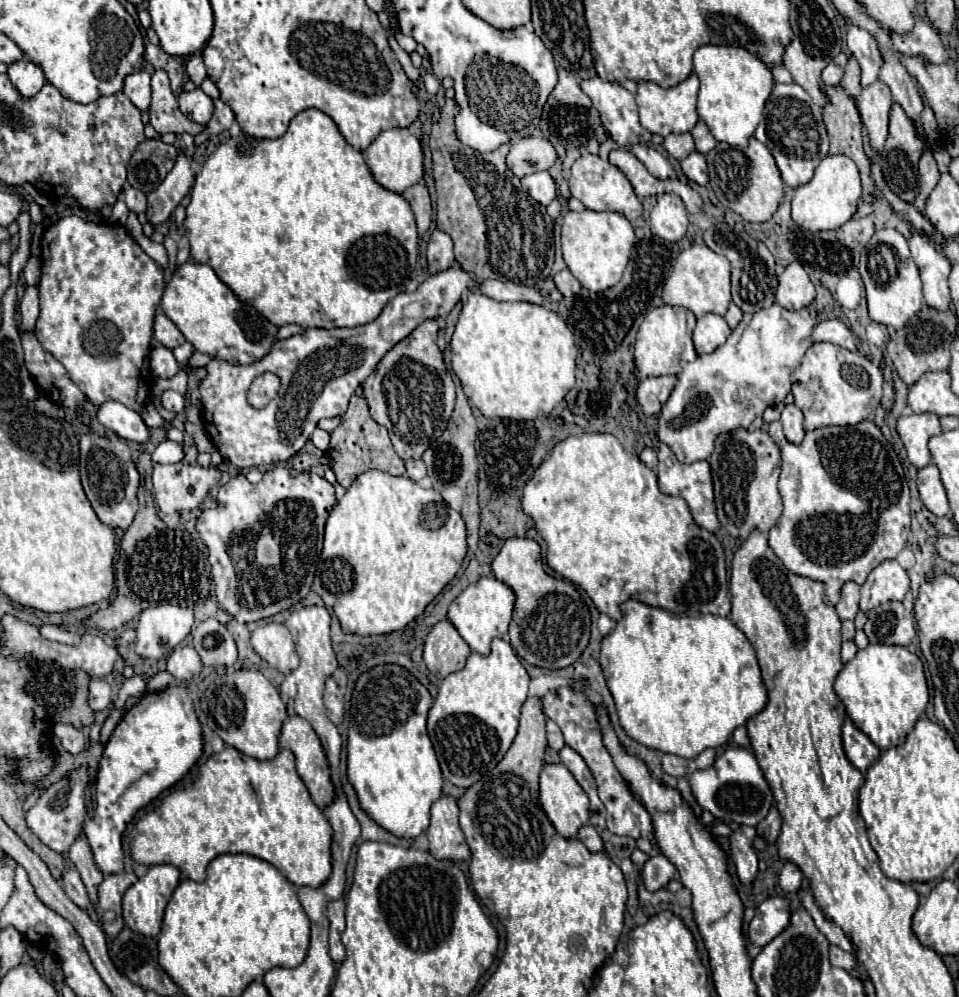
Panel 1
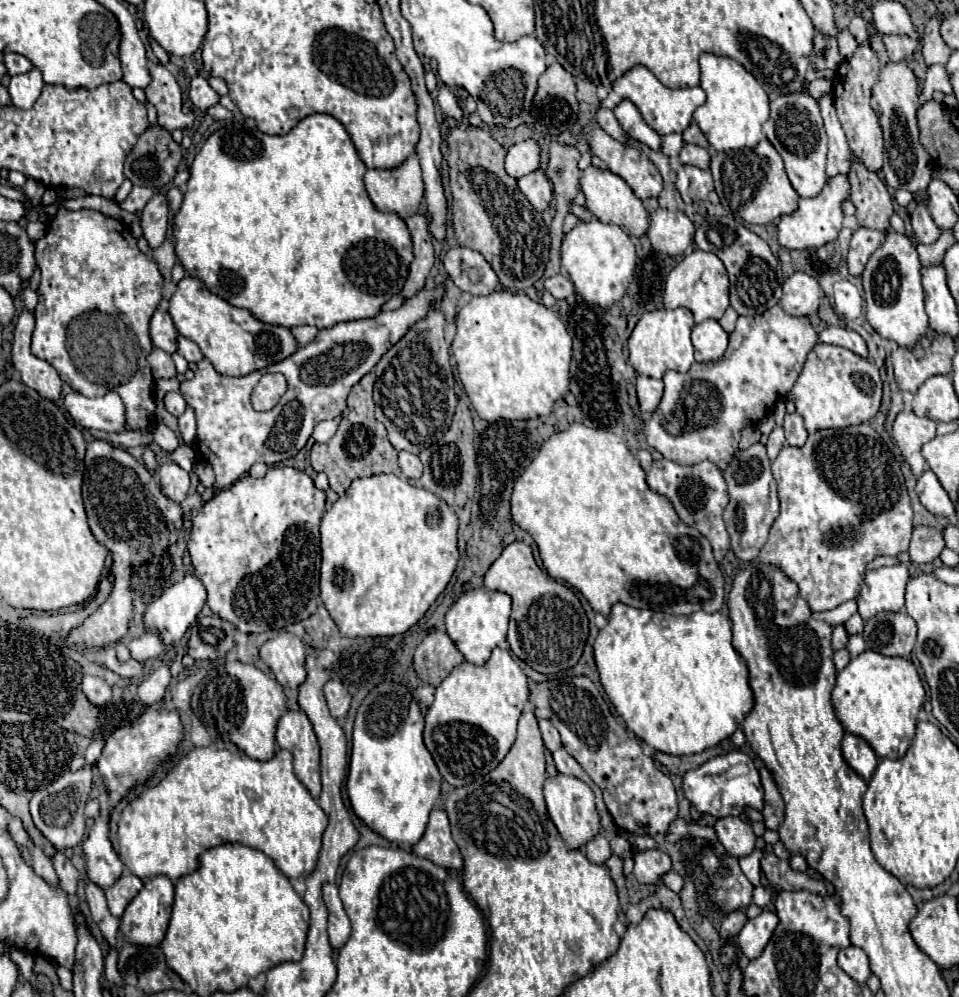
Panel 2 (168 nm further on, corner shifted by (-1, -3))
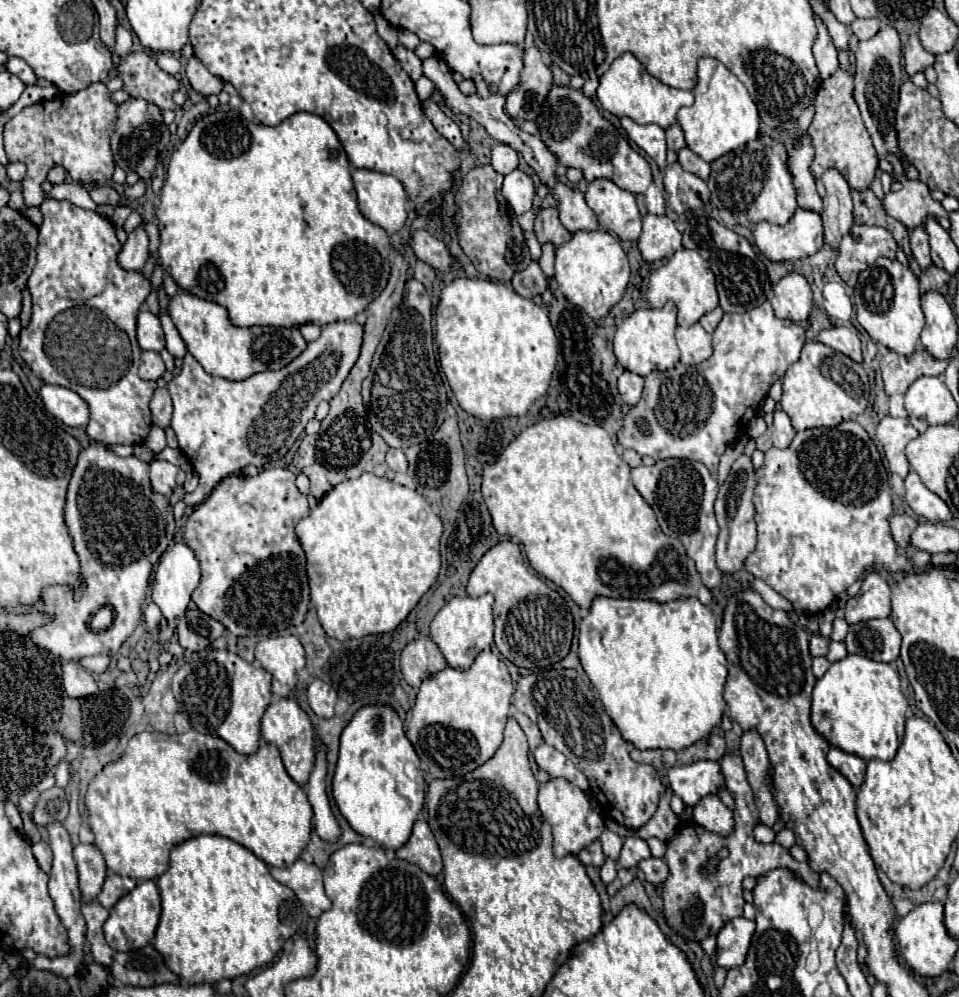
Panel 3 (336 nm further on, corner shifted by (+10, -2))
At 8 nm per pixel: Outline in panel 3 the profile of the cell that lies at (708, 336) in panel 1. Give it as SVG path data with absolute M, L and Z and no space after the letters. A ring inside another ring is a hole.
M693 324L689 328L677 328L675 332L677 346L681 350L683 364L699 364L707 360L713 352L711 334L701 328L701 324Z

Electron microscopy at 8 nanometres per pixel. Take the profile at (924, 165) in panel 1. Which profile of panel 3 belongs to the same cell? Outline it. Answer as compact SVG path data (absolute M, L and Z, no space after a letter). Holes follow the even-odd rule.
M919 226L917 230L911 230L909 238L911 238L911 250L913 250L915 260L919 262L921 270L927 270L933 262L931 262L931 256L929 256L929 236L925 234L923 226Z

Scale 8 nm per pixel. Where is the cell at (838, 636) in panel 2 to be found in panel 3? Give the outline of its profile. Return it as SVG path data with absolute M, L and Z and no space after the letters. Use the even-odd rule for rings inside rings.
M811 634L811 638L809 638L811 656L825 656L827 654L827 646L829 646L827 638L823 638L821 634Z

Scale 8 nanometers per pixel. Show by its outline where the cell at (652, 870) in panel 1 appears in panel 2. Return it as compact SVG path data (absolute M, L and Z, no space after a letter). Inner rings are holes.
M658 849L634 855L634 875L642 885L656 885L670 871L670 857Z

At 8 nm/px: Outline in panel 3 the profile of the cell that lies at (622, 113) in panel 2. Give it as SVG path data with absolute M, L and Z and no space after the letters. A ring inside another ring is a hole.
M621 118L621 126L629 134L629 138L657 162L659 170L663 172L667 166L667 162L665 162L665 130L657 124L641 126L641 124L633 122L631 118Z

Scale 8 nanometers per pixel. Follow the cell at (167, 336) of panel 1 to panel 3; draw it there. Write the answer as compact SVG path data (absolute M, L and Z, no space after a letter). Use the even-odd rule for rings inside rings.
M140 310L137 316L136 337L141 350L161 352L165 348L165 334L161 322L149 310Z

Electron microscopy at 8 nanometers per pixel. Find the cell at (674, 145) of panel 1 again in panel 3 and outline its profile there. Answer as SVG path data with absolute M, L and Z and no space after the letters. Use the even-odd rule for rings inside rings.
M685 148L685 150L679 152L679 164L681 164L687 172L691 172L691 174L695 174L695 176L699 176L701 180L707 182L709 172L711 172L709 162L701 160L701 158L699 158L697 154L693 154L689 148Z

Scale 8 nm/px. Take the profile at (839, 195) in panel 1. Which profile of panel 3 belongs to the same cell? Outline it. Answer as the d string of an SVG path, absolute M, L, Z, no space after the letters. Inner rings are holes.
M801 208L785 226L759 222L753 238L763 256L773 262L807 258L825 244L821 216Z

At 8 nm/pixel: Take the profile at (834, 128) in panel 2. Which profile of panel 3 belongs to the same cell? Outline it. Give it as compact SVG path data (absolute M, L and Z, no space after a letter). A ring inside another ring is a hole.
M829 168L821 182L827 188L827 194L823 198L823 228L825 228L825 242L837 250L839 242L845 234L849 234L853 226L853 202L851 202L851 188L845 182L845 178Z

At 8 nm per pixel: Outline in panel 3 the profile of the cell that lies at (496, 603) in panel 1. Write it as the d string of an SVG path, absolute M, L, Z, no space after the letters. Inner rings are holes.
M493 596L451 598L431 620L431 640L437 644L447 664L457 670L469 670L475 656L493 644Z

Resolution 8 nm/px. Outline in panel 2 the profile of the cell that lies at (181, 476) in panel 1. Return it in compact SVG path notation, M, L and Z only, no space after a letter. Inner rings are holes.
M164 463L158 467L158 477L160 477L162 493L166 497L170 497L176 503L182 503L186 499L188 487L190 487L190 477L182 467L178 467L174 463Z

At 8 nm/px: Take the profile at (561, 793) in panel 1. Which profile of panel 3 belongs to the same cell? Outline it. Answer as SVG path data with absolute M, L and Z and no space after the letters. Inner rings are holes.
M553 778L539 788L539 808L553 828L553 850L557 858L567 854L579 854L605 830L605 822L601 814L593 810L589 798L577 786L565 782L563 778Z

